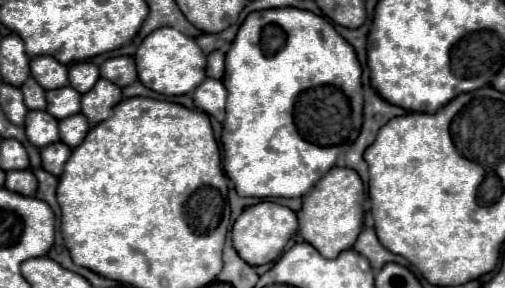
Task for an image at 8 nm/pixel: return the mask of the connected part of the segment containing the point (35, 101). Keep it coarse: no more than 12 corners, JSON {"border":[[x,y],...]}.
{"border":[[34,78],[20,86],[28,110],[46,108],[46,94]]}

